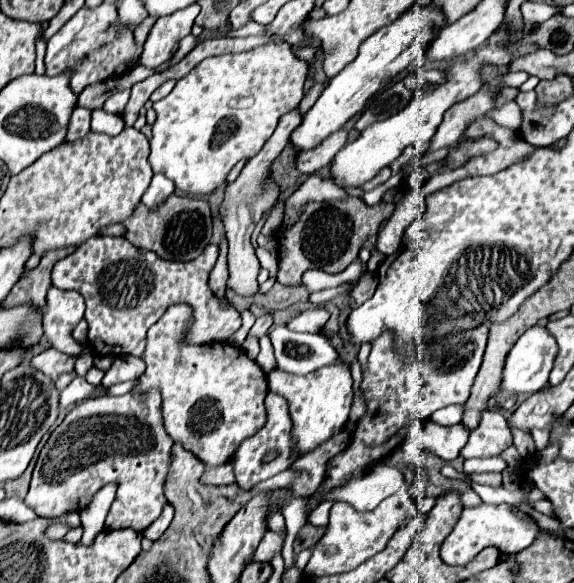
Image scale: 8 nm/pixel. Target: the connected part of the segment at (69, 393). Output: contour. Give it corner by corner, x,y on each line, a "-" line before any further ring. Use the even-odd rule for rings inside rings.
76,376
60,394
60,410
70,408
72,404
80,404
86,398
92,396
118,396
118,394
126,394
130,392
132,382
122,382
122,384
114,384
114,386
94,386
90,382
86,382
84,378

